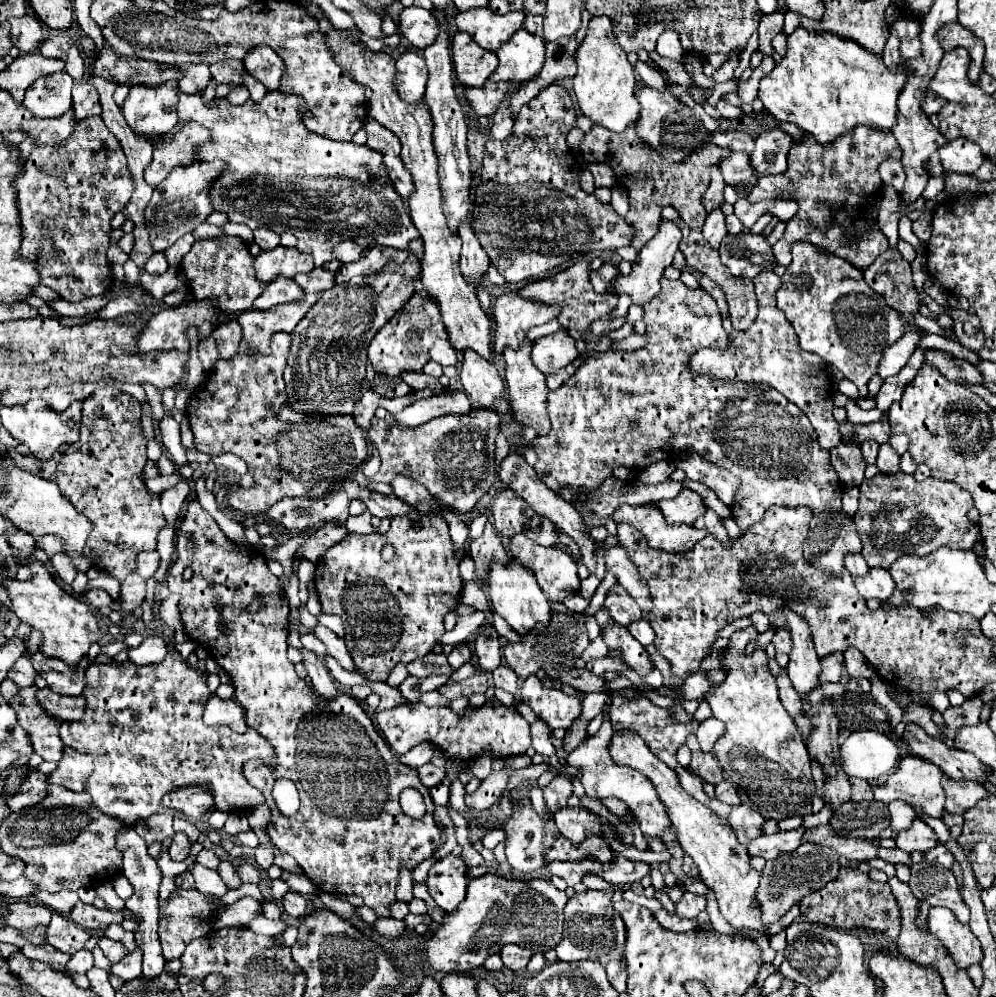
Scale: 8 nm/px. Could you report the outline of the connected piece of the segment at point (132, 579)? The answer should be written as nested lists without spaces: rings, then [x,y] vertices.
[[[131,573],[123,583],[121,583],[121,607],[125,613],[131,613],[135,607],[139,607],[145,599],[147,585],[145,579],[141,579],[137,573]]]

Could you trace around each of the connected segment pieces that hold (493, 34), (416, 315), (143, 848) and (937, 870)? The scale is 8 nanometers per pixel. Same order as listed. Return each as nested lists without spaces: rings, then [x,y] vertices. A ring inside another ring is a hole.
[[[487,7],[460,12],[455,19],[459,31],[469,33],[479,47],[489,51],[495,51],[501,43],[509,41],[515,31],[523,29],[523,21],[525,15],[521,15],[521,11],[509,15],[493,15],[493,11]]]
[[[415,293],[405,307],[385,323],[379,333],[373,337],[369,345],[369,361],[373,363],[375,373],[385,373],[389,377],[399,377],[403,371],[423,373],[425,363],[429,361],[429,349],[437,339],[447,339],[445,325],[441,323],[441,311],[437,307],[437,301],[429,295]]]
[[[135,829],[125,831],[125,835],[121,835],[121,839],[117,839],[117,845],[121,847],[125,861],[123,861],[123,875],[131,881],[133,885],[133,895],[125,901],[125,907],[131,909],[135,913],[135,917],[139,919],[139,931],[135,933],[135,941],[137,945],[143,949],[143,977],[159,977],[165,965],[165,959],[161,955],[161,943],[159,943],[159,935],[157,935],[157,927],[159,927],[159,905],[157,905],[157,893],[159,893],[159,885],[161,885],[161,871],[157,867],[157,861],[147,853],[147,843],[143,837],[137,835]]]
[[[927,859],[913,863],[909,887],[917,899],[929,905],[947,907],[961,923],[969,923],[969,907],[965,907],[965,901],[957,889],[955,875],[939,863]]]

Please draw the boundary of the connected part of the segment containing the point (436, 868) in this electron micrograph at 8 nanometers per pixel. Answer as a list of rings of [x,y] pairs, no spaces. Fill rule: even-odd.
[[[447,855],[429,869],[427,891],[443,911],[453,911],[467,893],[465,865],[461,857]]]

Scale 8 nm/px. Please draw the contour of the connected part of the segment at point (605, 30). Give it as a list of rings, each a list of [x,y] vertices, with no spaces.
[[[601,15],[589,21],[587,35],[581,47],[577,49],[575,59],[577,59],[577,75],[573,77],[573,91],[583,115],[587,115],[595,125],[601,125],[617,133],[625,131],[629,123],[635,123],[639,119],[639,103],[635,99],[637,81],[625,51],[613,37],[609,17]]]

